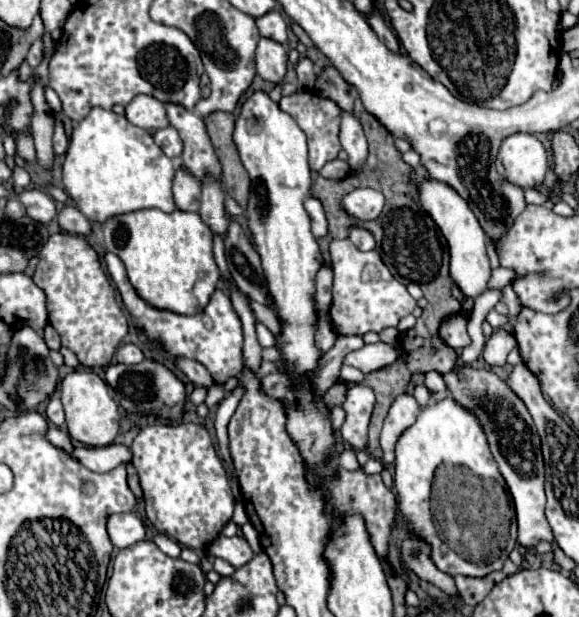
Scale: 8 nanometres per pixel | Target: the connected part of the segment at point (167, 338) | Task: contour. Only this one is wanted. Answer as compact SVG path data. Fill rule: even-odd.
M105 254L105 262L107 262L107 268L109 268L113 282L119 288L119 294L123 298L125 308L133 316L139 334L145 338L145 342L151 350L163 352L163 356L171 358L171 360L177 360L177 358L197 360L199 364L203 364L207 370L213 372L213 378L217 384L223 384L229 378L229 376L219 374L221 370L229 370L231 376L237 376L243 370L241 320L235 314L229 296L223 290L215 290L207 308L199 314L193 314L193 316L177 314L177 312L169 312L169 310L159 310L159 308L153 308L151 304L147 304L145 300L141 300L141 296L137 296L137 290L129 284L123 262L115 254ZM159 338L161 338L161 342L157 342Z

